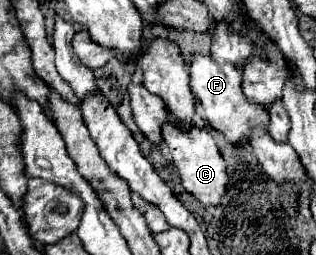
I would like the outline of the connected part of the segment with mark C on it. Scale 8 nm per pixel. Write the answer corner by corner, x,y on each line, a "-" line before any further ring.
166,123
162,133
164,133
164,141
170,149
174,169
178,171
186,193
194,195
204,205
220,205
224,199
224,193
228,189
228,171
226,171
226,163
218,151
214,139
210,137
210,133
196,125
190,131
184,131
172,123

